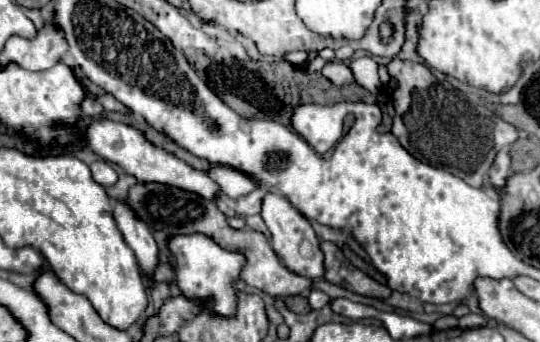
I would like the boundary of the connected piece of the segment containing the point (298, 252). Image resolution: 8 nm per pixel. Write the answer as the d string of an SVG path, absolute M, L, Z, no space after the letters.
M269 191L263 197L263 207L261 207L261 217L267 225L267 229L271 231L271 241L273 241L273 249L279 255L279 259L297 275L303 277L321 277L323 275L323 253L319 249L319 239L315 235L315 229L311 227L309 219L299 213L299 209L295 209L295 205L291 205L287 201L287 197Z

